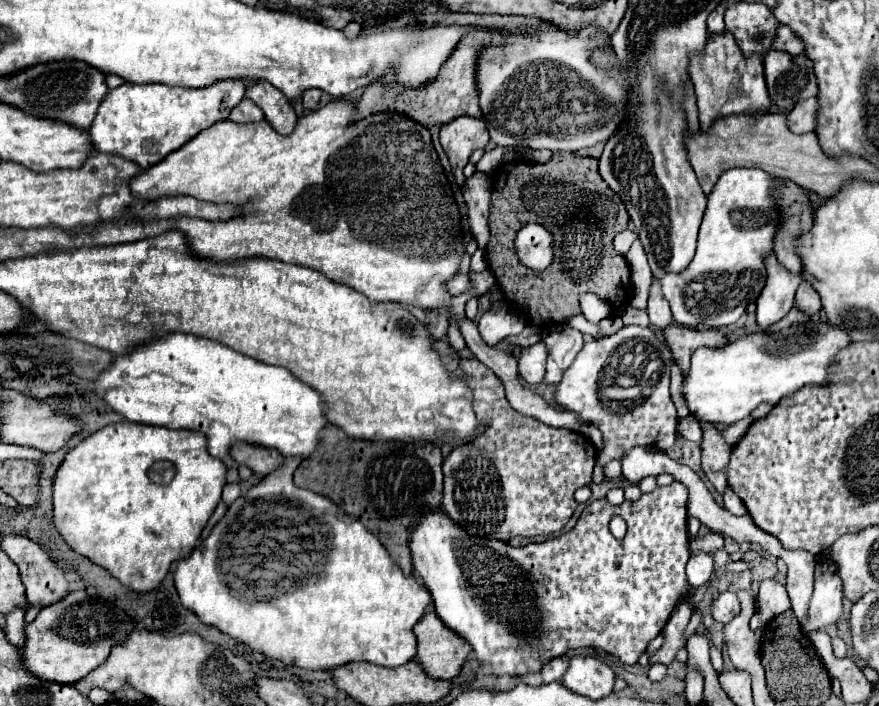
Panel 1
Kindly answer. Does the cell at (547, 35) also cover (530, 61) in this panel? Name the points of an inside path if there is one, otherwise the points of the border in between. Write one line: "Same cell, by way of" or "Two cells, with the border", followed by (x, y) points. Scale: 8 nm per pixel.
Same cell, by way of (541, 50)

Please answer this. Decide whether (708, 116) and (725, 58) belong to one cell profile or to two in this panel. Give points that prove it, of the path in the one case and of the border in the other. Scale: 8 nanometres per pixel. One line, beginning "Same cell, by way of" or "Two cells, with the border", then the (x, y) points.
Same cell, by way of (725, 87)

